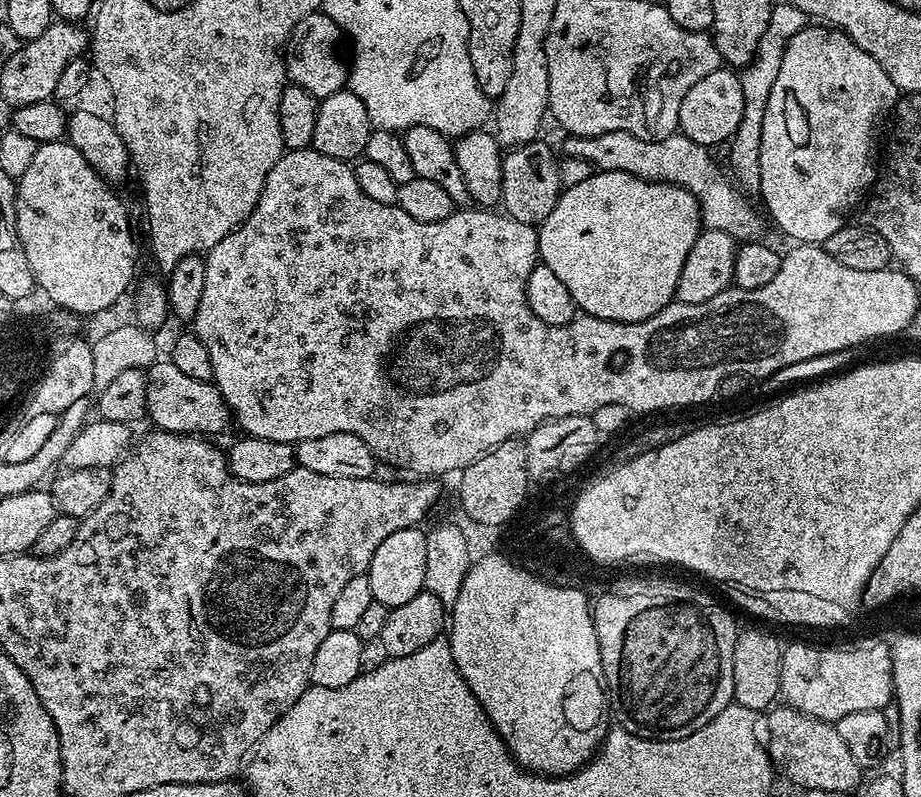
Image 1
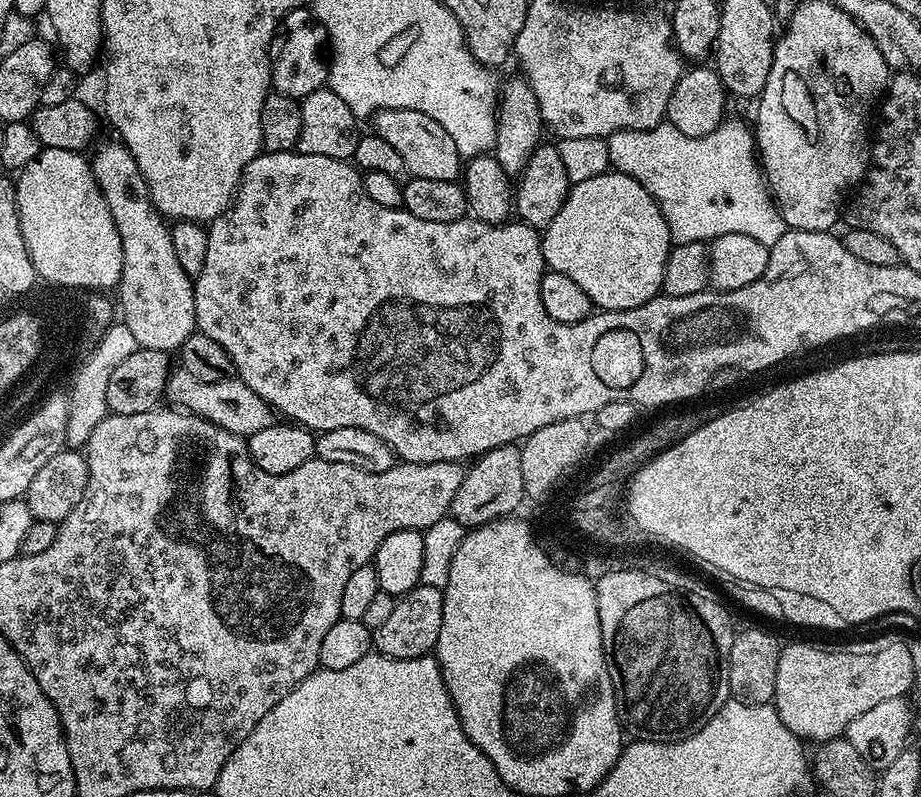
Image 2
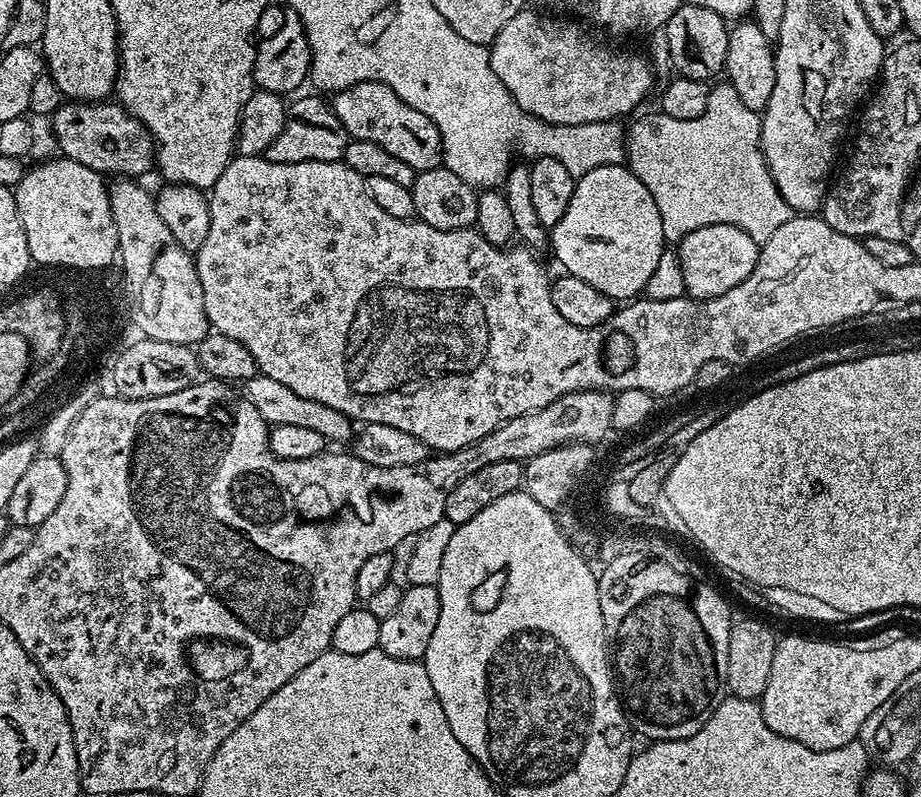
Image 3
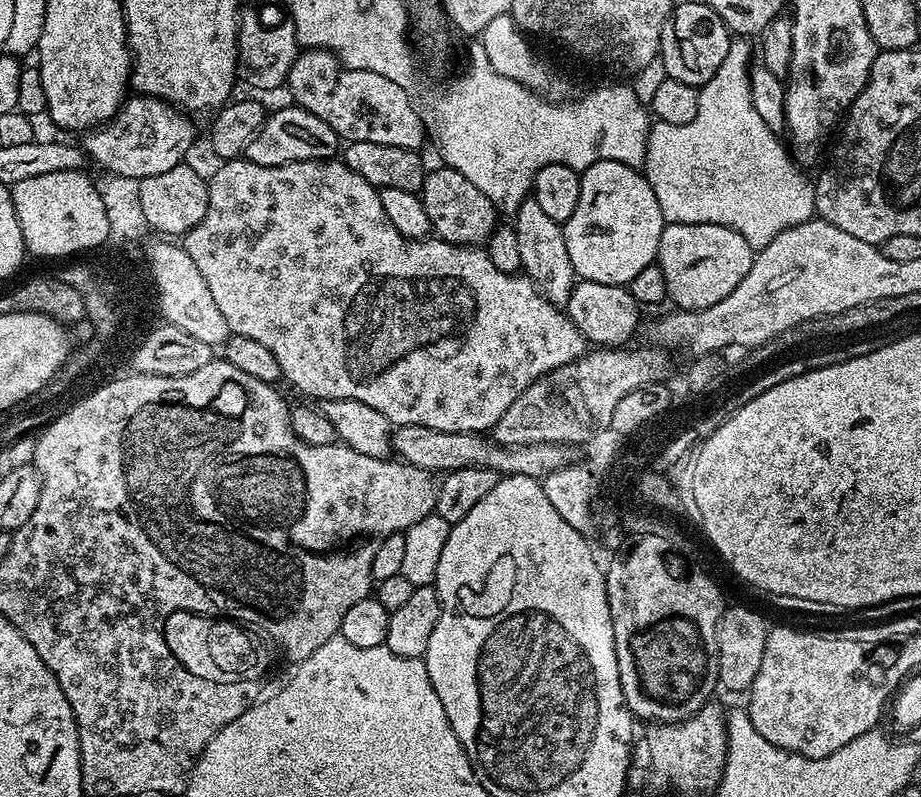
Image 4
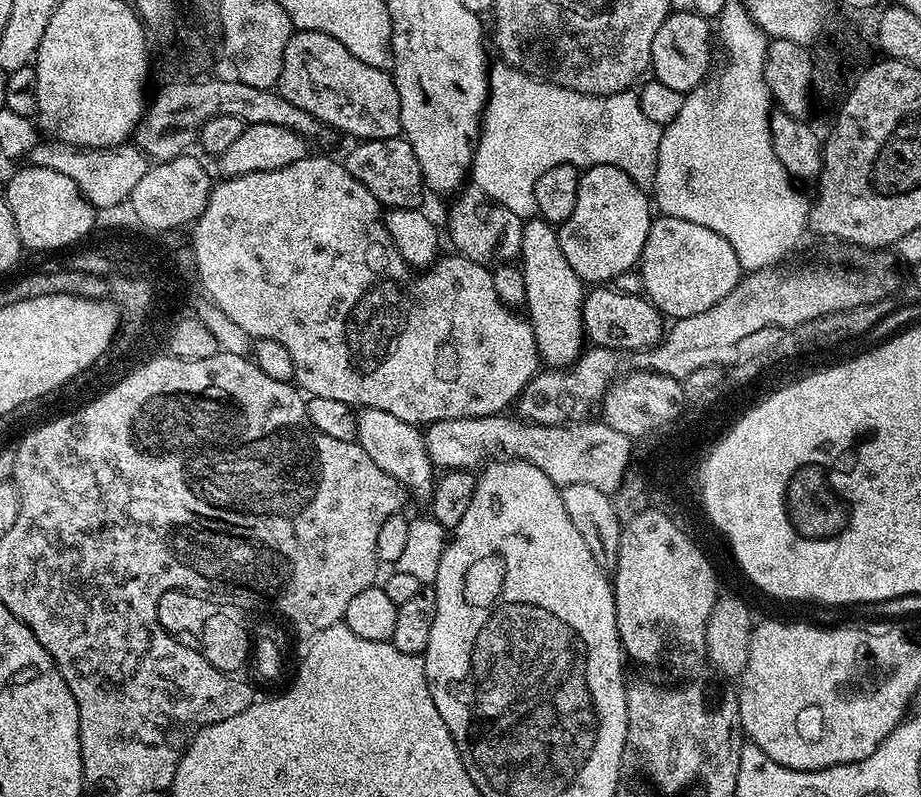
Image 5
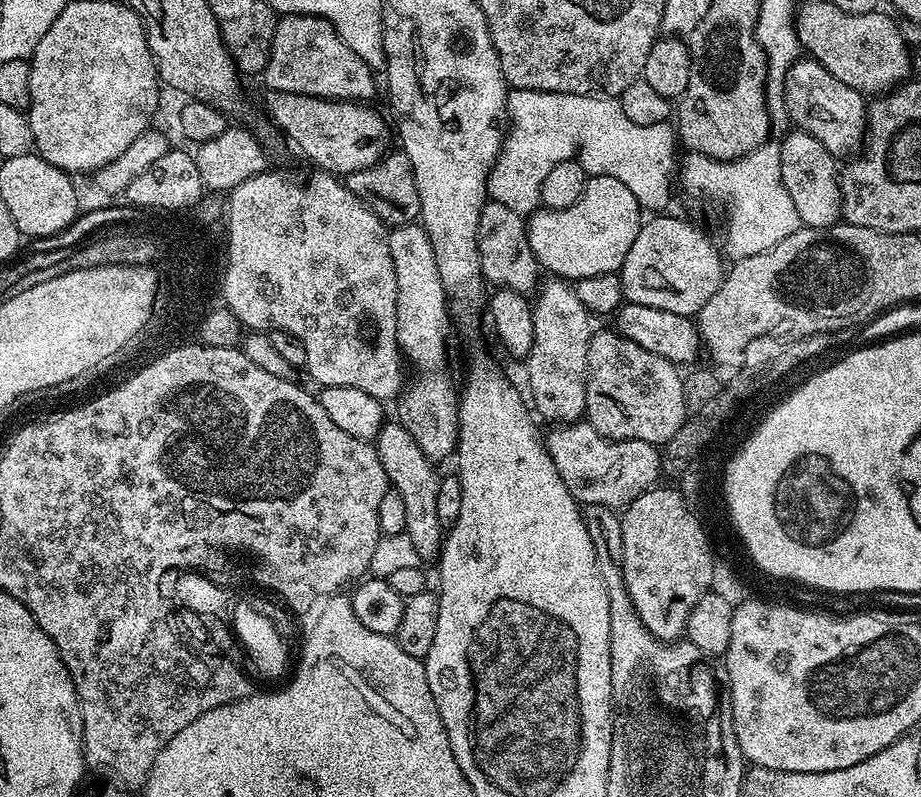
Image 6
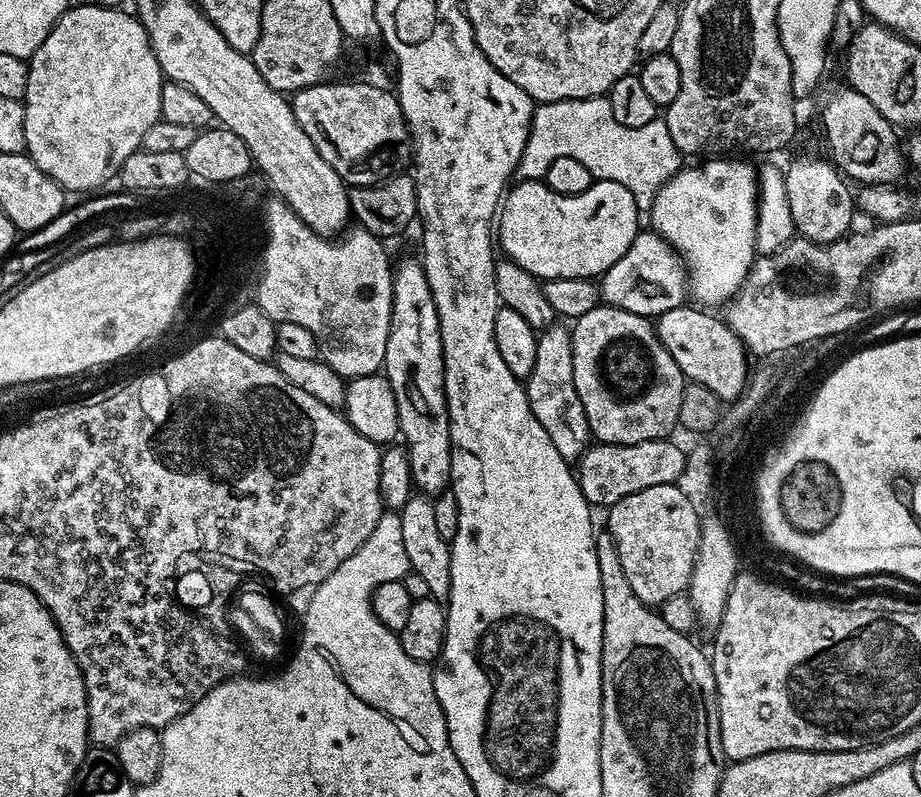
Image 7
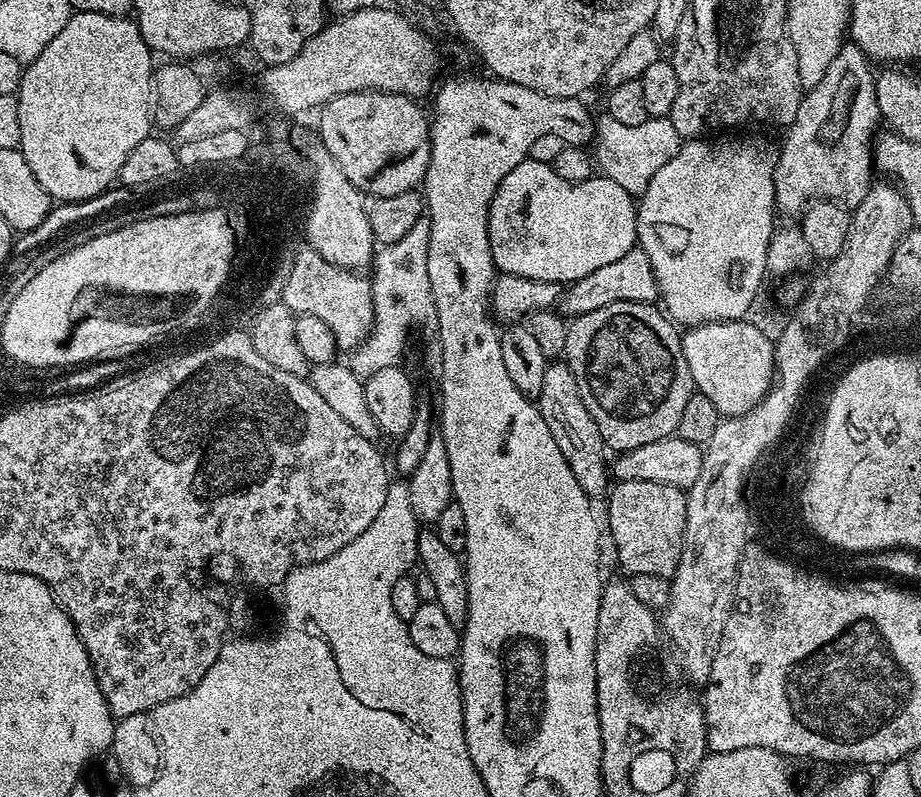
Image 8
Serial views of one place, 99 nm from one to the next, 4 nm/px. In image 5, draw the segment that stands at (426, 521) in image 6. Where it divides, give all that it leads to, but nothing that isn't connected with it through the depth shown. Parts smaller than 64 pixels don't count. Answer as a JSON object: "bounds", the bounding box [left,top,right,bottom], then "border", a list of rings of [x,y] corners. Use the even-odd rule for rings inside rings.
{"bounds":[355,408,438,501],"border":[[[361,408],[356,418],[355,441],[362,446],[362,450],[366,450],[366,454],[370,454],[370,459],[380,469],[386,470],[386,474],[390,474],[400,483],[405,493],[412,495],[413,492],[418,499],[424,501],[431,497],[438,472],[426,450],[424,433],[417,425],[402,422],[402,418],[394,418],[394,414],[387,410]]]}

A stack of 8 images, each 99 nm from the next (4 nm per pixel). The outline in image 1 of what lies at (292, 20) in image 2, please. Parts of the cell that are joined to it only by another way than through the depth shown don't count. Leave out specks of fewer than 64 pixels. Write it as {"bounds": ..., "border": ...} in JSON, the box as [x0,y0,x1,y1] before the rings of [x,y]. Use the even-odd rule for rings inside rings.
{"bounds":[284,10,348,101],"border":[[[323,10],[312,12],[298,26],[294,26],[292,37],[284,46],[284,70],[287,79],[302,86],[311,96],[321,101],[330,94],[341,91],[348,78],[346,60],[340,57],[342,29]]]}

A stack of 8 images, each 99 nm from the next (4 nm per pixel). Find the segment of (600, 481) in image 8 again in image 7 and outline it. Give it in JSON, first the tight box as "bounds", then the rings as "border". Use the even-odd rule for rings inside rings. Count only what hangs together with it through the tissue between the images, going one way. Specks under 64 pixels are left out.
{"bounds":[526,322,594,462],"border":[[[557,322],[539,333],[538,358],[534,358],[534,370],[526,377],[526,391],[534,418],[542,422],[542,430],[546,430],[550,442],[558,446],[558,454],[566,461],[576,462],[593,443],[594,437],[582,410],[582,398],[578,398],[578,390],[574,390],[572,333],[562,324]]]}

